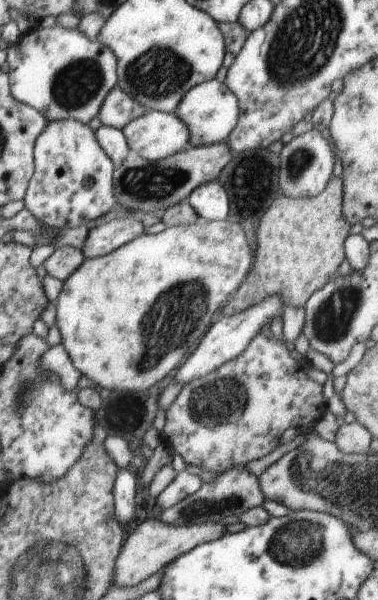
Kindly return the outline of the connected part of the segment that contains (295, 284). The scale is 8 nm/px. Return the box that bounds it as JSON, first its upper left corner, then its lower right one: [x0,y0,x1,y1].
[223,175,351,316]

